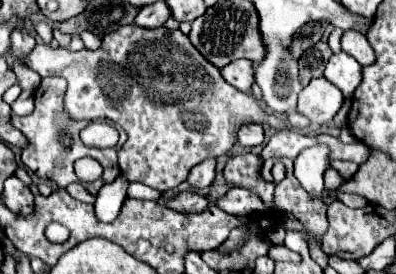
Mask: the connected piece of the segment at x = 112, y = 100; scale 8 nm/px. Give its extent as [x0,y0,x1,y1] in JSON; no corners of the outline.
[25,24,309,192]

